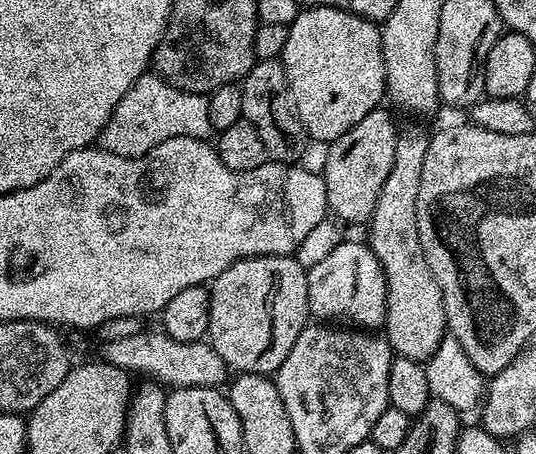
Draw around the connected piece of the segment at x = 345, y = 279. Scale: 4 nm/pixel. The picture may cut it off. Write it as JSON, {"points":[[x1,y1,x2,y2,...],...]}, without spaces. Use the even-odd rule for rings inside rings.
{"points":[[340,241,327,256,307,270,309,304,314,317,327,324,346,324,375,332,385,323,387,285,381,264,366,241]]}

